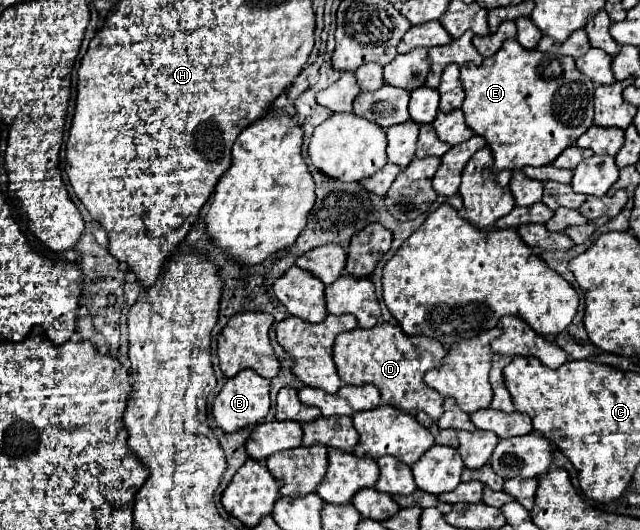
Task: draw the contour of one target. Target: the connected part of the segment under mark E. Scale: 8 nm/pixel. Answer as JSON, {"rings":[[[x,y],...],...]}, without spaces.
{"rings":[[[506,39],[500,51],[480,67],[460,67],[460,81],[466,93],[462,111],[466,125],[488,141],[494,157],[494,171],[520,171],[526,165],[544,167],[550,165],[564,149],[576,145],[576,139],[588,131],[594,121],[594,89],[596,85],[578,71],[572,57],[542,53],[538,49],[524,49],[516,39]]]}

